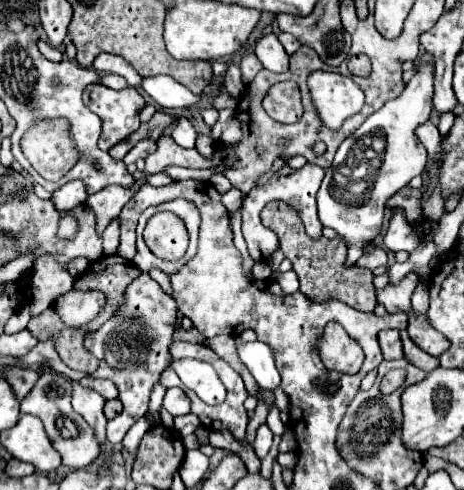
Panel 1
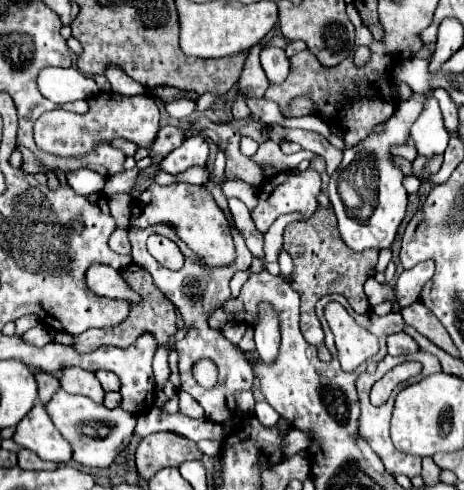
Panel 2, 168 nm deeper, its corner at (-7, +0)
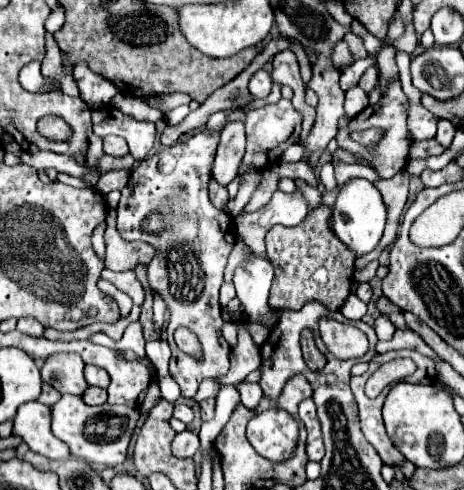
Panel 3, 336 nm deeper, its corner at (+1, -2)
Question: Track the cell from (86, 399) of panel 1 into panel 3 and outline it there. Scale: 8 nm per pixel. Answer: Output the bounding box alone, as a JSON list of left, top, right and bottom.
[42,355,88,397]

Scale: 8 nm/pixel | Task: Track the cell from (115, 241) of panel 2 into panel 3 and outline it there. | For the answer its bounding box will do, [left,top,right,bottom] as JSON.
[106,209,156,271]

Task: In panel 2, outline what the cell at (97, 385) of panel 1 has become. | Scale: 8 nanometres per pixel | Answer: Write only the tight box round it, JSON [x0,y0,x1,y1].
[96,371,120,391]

